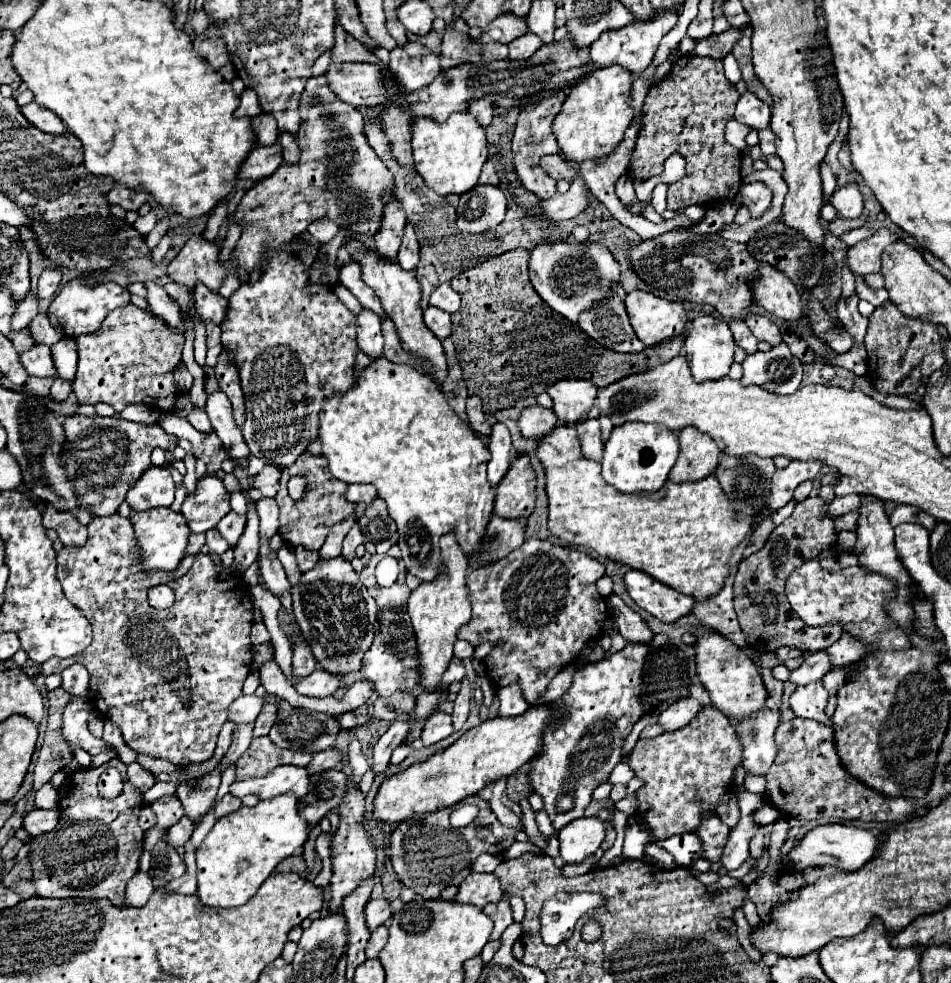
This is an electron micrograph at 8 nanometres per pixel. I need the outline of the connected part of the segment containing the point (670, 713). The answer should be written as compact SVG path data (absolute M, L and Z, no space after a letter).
M684 697L684 699L672 703L672 707L668 707L666 711L662 711L658 715L658 723L664 725L668 731L680 729L680 727L688 725L696 717L700 707L702 707L702 703L696 701L694 697Z

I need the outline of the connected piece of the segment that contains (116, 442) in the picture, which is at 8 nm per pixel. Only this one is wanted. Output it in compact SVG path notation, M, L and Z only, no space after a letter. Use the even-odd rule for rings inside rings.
M74 415L74 417L66 417L64 419L64 431L66 437L70 439L64 445L64 453L62 453L62 463L66 467L68 473L74 473L74 485L76 485L76 495L80 497L80 501L90 507L96 515L114 515L120 507L120 503L126 499L128 489L136 483L136 479L140 479L140 475L152 465L150 463L150 453L154 447L162 447L166 451L174 451L174 447L178 445L178 439L164 433L158 425L142 425L142 423L134 423L134 421L124 421L124 419L116 419L116 417L84 417L84 415ZM100 429L114 429L112 435L112 451L122 451L122 465L106 465L104 459L98 461L98 473L90 473L86 469L86 461L82 461L76 453L76 443L72 437L76 437L76 433L98 433Z

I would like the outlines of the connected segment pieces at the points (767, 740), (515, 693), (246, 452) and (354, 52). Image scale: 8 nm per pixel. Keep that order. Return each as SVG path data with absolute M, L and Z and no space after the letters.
M764 707L760 713L754 713L752 717L744 717L744 721L736 721L736 737L744 749L742 753L742 765L748 773L766 775L774 757L776 757L776 745L774 745L774 733L780 723L780 711Z
M508 685L498 691L500 699L500 717L516 717L522 715L530 705L520 693L520 685Z
M216 391L212 395L208 395L208 401L206 401L206 413L210 417L210 423L216 431L216 435L222 439L226 451L228 451L228 457L236 461L236 467L234 467L234 475L240 483L240 489L242 493L246 495L248 503L254 503L254 499L248 495L248 489L250 489L250 481L248 481L248 457L250 457L250 449L242 437L242 431L236 427L236 421L232 417L232 405L228 401L228 397L224 395L224 391Z
M335 26L334 30L334 49L332 49L331 62L341 64L346 62L370 62L374 65L384 67L384 63L372 55L368 49L364 49L354 37L348 37L344 27Z

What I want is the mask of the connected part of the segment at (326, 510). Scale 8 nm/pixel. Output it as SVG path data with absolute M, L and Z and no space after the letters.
M288 471L282 473L282 479L280 479L280 493L276 495L276 501L280 505L280 535L282 539L290 545L290 547L298 547L298 545L304 545L306 549L310 551L318 551L322 545L324 545L324 539L330 531L330 527L350 515L354 515L354 503L346 501L346 483L338 481L338 479L332 479L332 485L326 485L326 483L320 483L318 487L322 489L316 489L316 485L308 489L308 493L294 505L292 499L288 499L288 491L286 491L286 481L290 479Z

